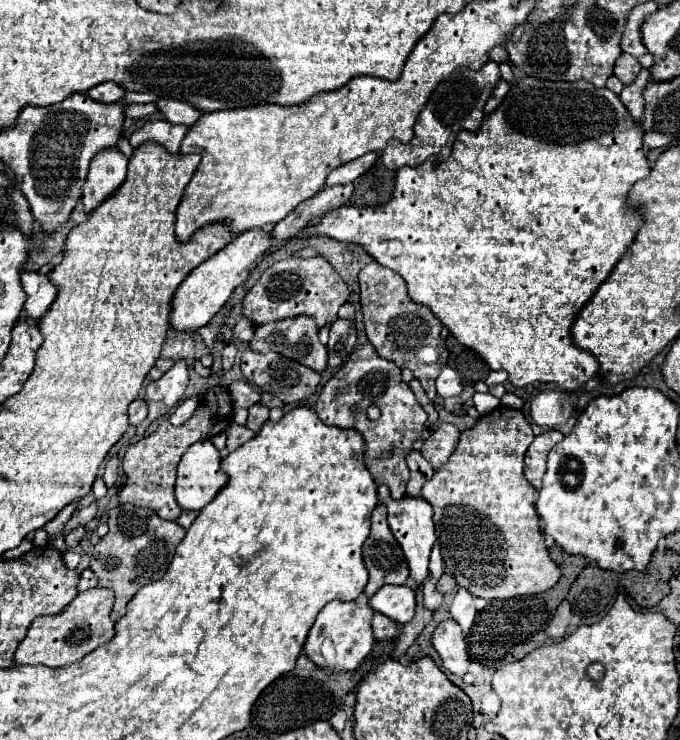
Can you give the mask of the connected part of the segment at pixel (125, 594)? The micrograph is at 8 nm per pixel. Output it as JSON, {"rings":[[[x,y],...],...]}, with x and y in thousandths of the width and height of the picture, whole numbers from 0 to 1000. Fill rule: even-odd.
{"rings":[[[176,681],[162,689],[159,700],[162,719],[138,738],[132,768],[144,778],[144,792],[165,795],[171,803],[165,835],[176,838],[185,830],[185,819],[194,805],[212,792],[226,784],[235,784],[250,765],[259,738],[268,732],[274,716],[259,705],[238,703],[221,686],[203,686]]]}

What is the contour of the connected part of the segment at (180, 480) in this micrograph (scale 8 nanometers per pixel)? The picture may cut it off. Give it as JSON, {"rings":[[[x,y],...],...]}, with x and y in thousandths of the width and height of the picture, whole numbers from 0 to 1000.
{"rings":[[[294,595],[274,608],[274,614],[262,627],[259,643],[259,676],[268,684],[268,689],[297,689],[332,657],[335,641],[324,632],[324,622],[326,622],[324,611],[309,595]]]}

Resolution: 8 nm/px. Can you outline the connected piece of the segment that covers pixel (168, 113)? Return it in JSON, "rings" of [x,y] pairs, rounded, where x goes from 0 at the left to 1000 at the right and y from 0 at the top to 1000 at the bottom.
{"rings":[[[235,132],[232,138],[235,151],[244,157],[247,165],[253,168],[271,168],[271,170],[285,170],[291,165],[291,159],[297,157],[297,151],[291,151],[291,146],[285,146],[282,141],[274,141],[268,135],[250,135],[250,132]]]}

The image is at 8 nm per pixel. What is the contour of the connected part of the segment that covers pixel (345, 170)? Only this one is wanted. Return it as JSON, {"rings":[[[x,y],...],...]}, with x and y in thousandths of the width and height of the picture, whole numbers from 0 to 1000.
{"rings":[[[544,205],[544,208],[535,208],[518,219],[509,219],[503,222],[500,227],[488,230],[485,238],[479,241],[479,251],[491,251],[491,249],[515,249],[521,246],[526,238],[532,238],[535,232],[544,230],[544,224],[553,219],[556,208],[553,205]]]}

